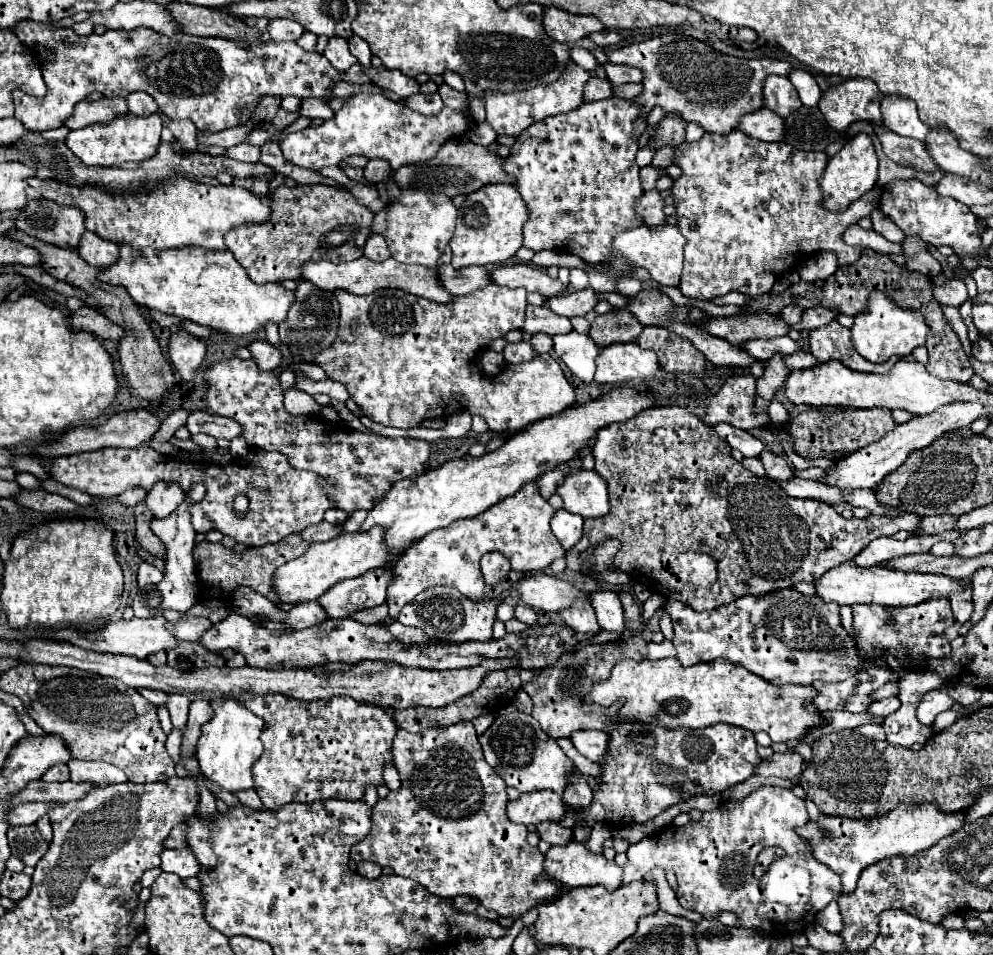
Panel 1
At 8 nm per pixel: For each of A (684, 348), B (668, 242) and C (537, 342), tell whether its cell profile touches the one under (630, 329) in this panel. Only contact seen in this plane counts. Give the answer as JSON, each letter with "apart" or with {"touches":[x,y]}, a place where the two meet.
{"A":{"touches":[639,333]},"B":"apart","C":"apart"}

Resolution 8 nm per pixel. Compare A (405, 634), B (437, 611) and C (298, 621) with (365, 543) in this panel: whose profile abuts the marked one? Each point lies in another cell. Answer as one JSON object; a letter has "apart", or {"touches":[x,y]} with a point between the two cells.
{"A":"apart","B":"apart","C":{"touches":[305,601]}}

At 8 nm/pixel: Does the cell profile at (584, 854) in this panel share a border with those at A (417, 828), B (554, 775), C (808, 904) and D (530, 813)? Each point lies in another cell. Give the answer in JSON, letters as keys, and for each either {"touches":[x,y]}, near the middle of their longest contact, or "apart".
{"A":{"touches":[548,874]},"B":"apart","C":{"touches":[622,875]},"D":"apart"}

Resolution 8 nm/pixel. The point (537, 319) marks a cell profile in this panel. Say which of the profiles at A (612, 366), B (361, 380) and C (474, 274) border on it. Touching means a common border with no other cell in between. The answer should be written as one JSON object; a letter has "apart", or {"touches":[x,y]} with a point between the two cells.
{"A":"apart","B":{"touches":[524,316]},"C":"apart"}

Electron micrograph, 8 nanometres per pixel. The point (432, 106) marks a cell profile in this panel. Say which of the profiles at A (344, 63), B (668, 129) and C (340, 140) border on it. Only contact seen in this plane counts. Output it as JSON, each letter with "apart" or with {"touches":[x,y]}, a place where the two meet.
{"A":"apart","B":"apart","C":{"touches":[421,113]}}

